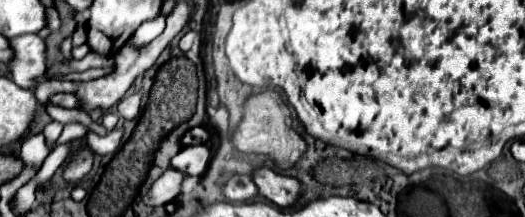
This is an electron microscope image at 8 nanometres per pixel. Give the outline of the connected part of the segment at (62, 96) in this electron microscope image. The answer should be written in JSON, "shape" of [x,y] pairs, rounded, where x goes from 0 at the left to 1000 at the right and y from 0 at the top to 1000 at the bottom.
{"shape":[[[109,429],[99,438],[95,470],[130,502],[149,498],[154,479],[149,447],[137,429]]]}

